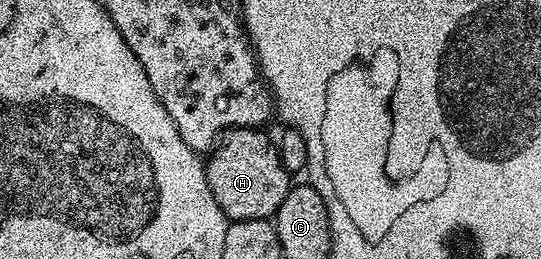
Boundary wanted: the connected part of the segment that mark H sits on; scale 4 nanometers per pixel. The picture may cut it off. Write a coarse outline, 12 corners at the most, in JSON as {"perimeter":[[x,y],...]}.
{"perimeter":[[231,127],[204,172],[229,221],[275,216],[290,172],[273,136]]}

